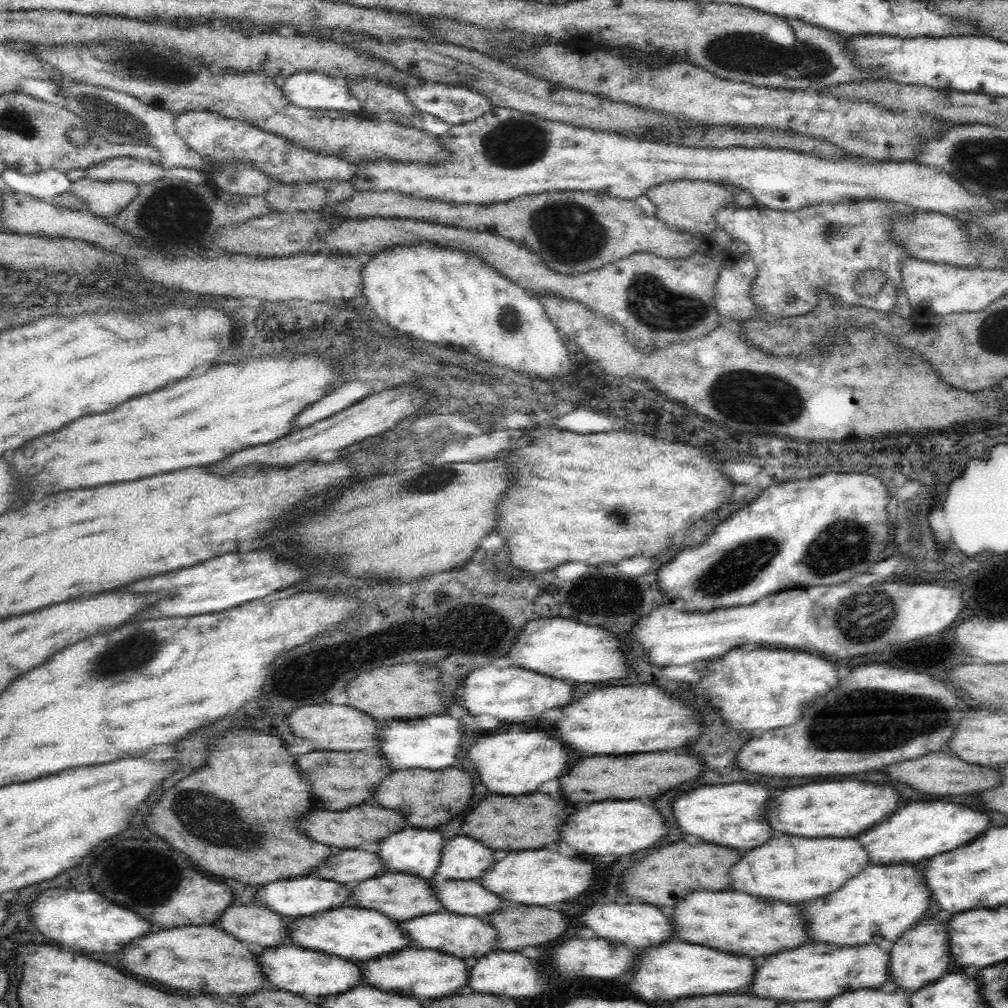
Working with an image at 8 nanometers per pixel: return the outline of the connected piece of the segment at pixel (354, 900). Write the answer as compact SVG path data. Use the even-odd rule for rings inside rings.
M384 872L372 878L352 883L348 887L349 895L347 901L343 902L344 907L378 911L378 913L386 915L386 918L398 923L418 915L444 911L441 904L435 899L433 892L431 892L427 879L419 876L412 876L402 872Z

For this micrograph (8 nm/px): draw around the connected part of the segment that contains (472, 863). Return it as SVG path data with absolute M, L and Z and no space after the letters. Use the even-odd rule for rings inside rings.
M456 835L442 845L434 876L451 881L476 880L494 861L492 852L475 839Z

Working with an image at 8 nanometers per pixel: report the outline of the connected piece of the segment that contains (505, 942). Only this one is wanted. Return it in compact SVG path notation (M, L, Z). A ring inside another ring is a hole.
M502 901L492 914L485 918L496 931L496 951L519 951L526 946L536 946L552 940L556 941L568 928L568 919L556 910L546 910L542 906L508 906L507 901Z

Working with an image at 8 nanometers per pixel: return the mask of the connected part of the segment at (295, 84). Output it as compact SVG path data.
M302 71L285 78L280 89L284 97L298 108L349 113L362 111L362 104L344 82L344 79L328 78L325 74Z

